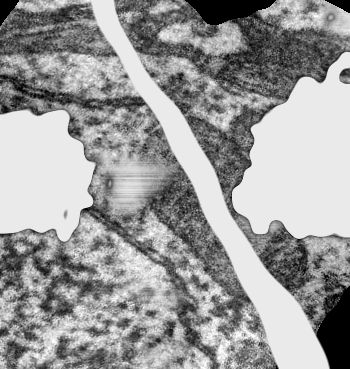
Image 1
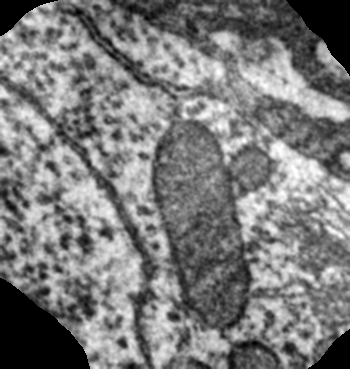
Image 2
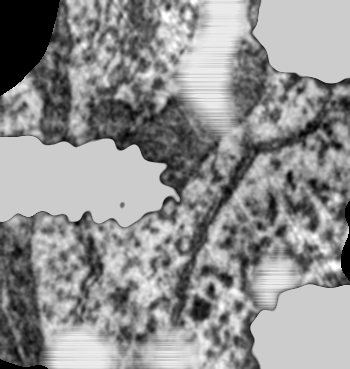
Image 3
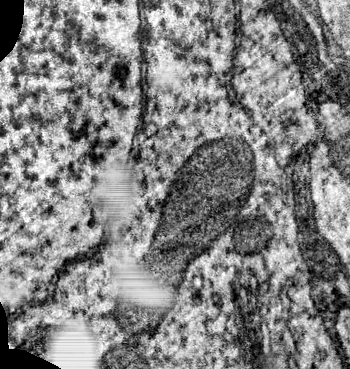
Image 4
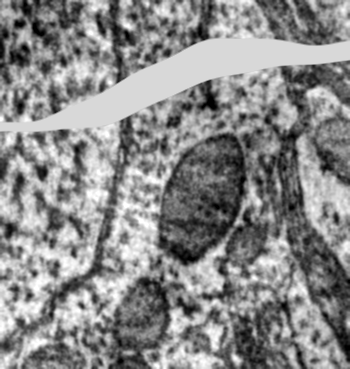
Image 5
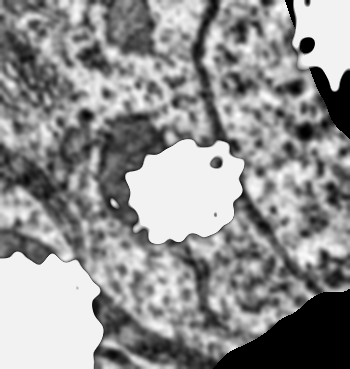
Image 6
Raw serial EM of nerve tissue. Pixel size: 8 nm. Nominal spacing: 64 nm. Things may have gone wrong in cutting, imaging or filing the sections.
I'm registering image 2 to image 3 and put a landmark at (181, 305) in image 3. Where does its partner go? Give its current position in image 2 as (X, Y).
(58, 132)

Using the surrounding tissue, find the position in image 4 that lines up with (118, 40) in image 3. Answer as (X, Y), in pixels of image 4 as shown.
(266, 312)

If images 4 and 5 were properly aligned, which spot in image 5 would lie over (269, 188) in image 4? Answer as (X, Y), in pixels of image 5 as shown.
(257, 185)

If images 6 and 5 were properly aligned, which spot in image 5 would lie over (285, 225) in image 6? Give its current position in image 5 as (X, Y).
(97, 39)

